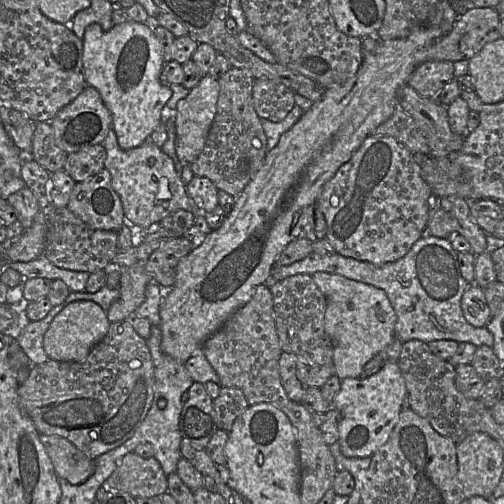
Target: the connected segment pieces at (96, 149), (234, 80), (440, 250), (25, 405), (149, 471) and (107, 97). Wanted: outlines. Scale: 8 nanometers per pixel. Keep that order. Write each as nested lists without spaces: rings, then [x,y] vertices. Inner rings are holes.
[[[102,144],[93,145],[67,155],[63,170],[75,182],[83,182],[105,167],[106,150]]]
[[[230,67],[217,81],[219,96],[217,111],[205,146],[193,162],[189,164],[192,172],[207,177],[214,185],[237,197],[254,177],[267,154],[267,138],[252,101],[254,78],[246,70]]]
[[[427,233],[420,237],[403,257],[381,265],[340,254],[311,252],[290,265],[273,268],[266,285],[269,288],[272,284],[297,274],[312,275],[316,272],[326,272],[342,275],[385,291],[397,316],[395,337],[402,343],[411,339],[425,343],[454,340],[458,343],[469,342],[477,347],[492,347],[494,337],[486,326],[472,326],[463,315],[461,298],[470,283],[460,273],[458,254],[448,239]]]
[[[123,320],[110,323],[105,337],[84,361],[49,359],[33,366],[17,394],[20,408],[40,434],[63,437],[95,460],[135,434],[152,406],[154,381],[147,341]]]
[[[130,452],[120,460],[103,488],[126,492],[134,498],[161,496],[167,492],[167,475],[154,457],[143,458]]]
[[[127,22],[114,25],[104,32],[99,24],[90,24],[84,32],[83,74],[88,86],[95,88],[112,117],[112,129],[117,136],[119,146],[129,150],[142,145],[161,123],[162,109],[172,96],[170,85],[162,79],[164,61],[161,47],[151,23]]]

